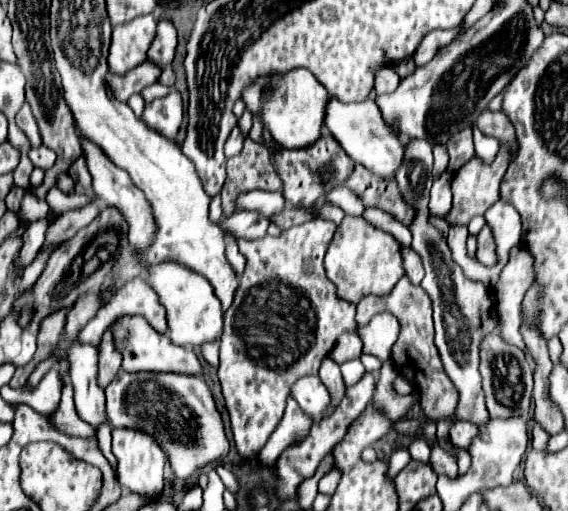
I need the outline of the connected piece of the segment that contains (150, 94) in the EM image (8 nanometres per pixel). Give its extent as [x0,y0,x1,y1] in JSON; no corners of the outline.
[141,84,169,102]

